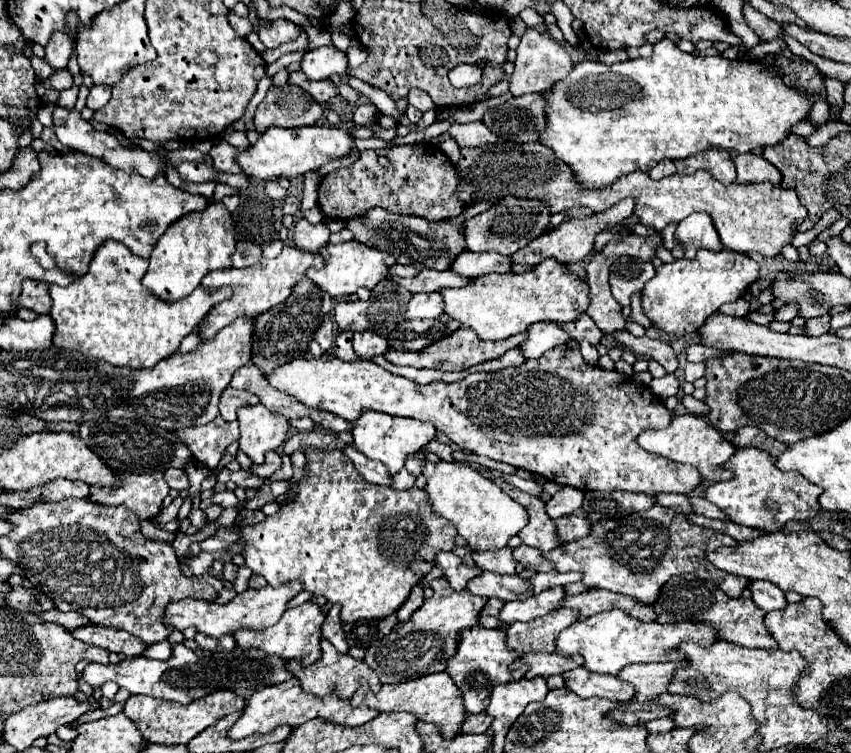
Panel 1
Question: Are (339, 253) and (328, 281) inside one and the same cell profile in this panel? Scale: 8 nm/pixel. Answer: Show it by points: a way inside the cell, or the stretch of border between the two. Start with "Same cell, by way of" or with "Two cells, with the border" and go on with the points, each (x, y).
Same cell, by way of (334, 267)

